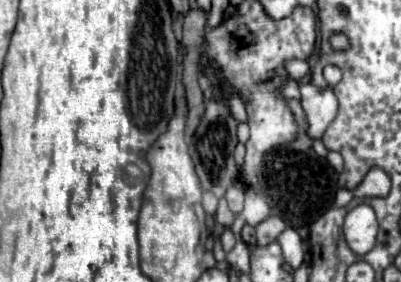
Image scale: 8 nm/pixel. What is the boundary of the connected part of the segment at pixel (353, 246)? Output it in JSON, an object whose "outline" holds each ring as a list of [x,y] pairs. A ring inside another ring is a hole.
{"outline":[[[360,204],[352,208],[344,220],[346,244],[358,256],[370,252],[370,234],[376,234],[376,230],[378,230],[378,222],[374,218],[374,210],[368,204]]]}

